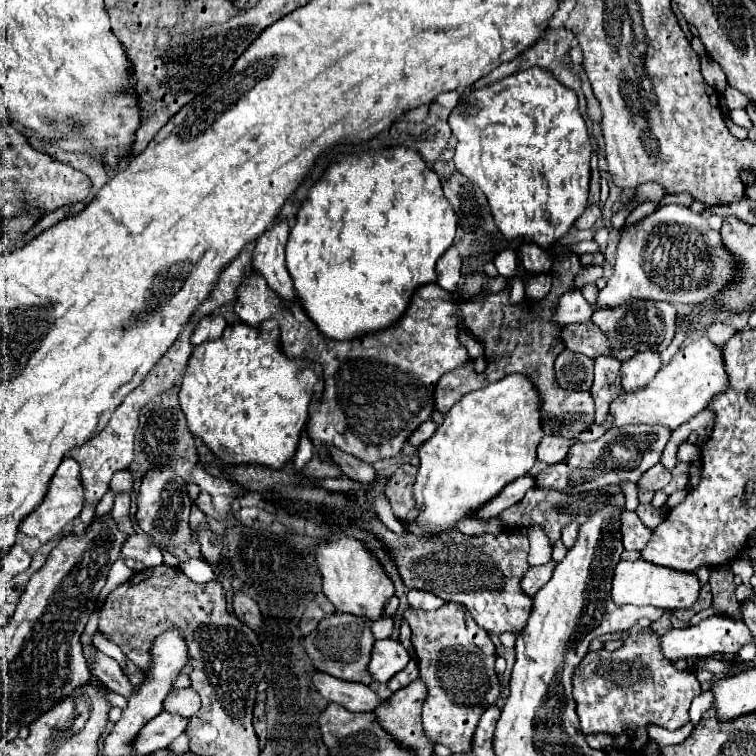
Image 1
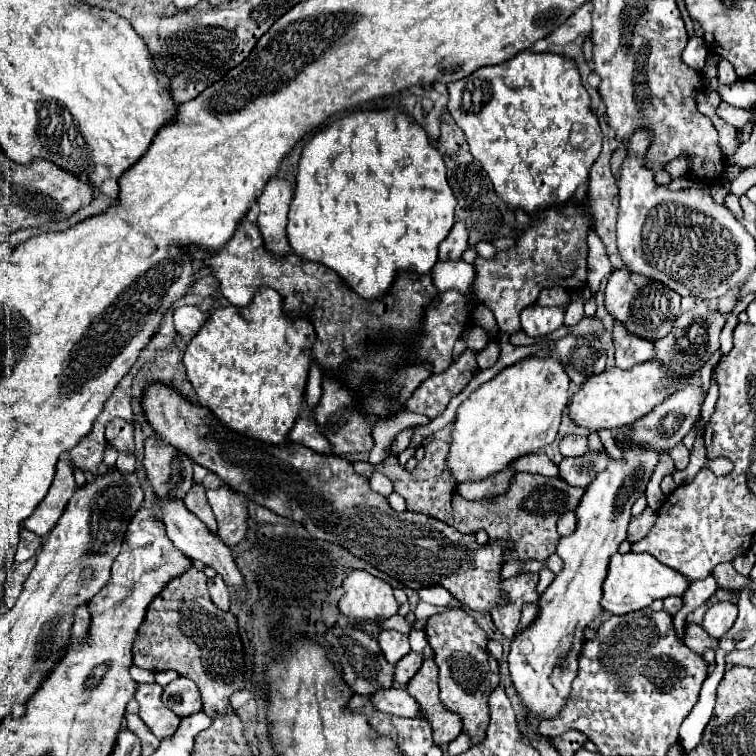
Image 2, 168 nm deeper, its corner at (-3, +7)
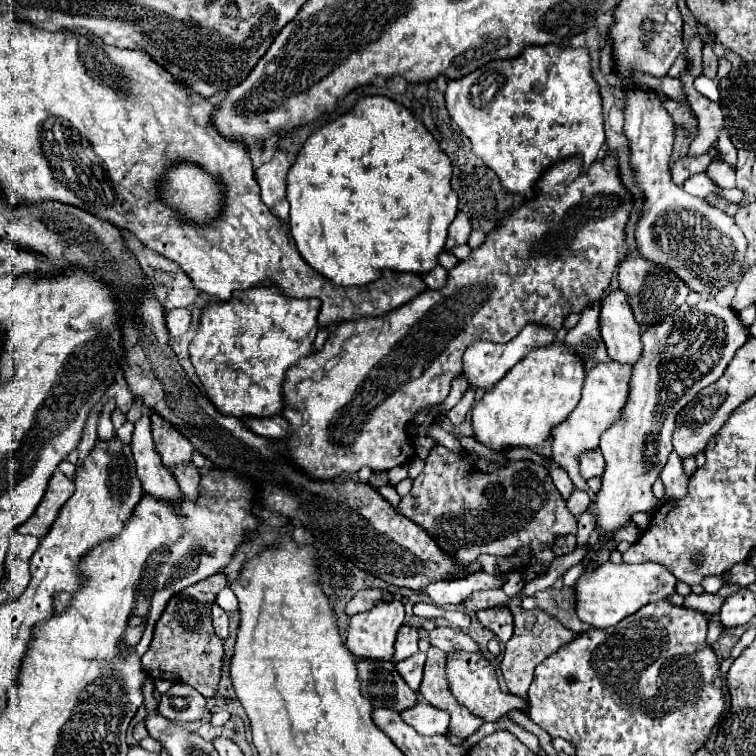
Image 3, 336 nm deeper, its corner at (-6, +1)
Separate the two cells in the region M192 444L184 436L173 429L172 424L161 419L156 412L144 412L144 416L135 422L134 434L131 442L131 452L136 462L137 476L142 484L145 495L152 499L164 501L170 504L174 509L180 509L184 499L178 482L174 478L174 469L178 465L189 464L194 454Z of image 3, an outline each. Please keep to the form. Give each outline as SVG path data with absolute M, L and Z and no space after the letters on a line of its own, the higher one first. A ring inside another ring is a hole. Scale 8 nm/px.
M150 411L149 415L153 443L162 465L170 473L174 473L178 465L189 464L195 451L192 444L189 444L189 440L184 439L184 436L173 429L172 424L161 419L156 412Z
M144 412L144 416L142 415L135 422L131 452L145 495L164 501L165 504L172 505L174 509L180 509L184 497L173 473L162 465L161 458L156 452L149 413Z

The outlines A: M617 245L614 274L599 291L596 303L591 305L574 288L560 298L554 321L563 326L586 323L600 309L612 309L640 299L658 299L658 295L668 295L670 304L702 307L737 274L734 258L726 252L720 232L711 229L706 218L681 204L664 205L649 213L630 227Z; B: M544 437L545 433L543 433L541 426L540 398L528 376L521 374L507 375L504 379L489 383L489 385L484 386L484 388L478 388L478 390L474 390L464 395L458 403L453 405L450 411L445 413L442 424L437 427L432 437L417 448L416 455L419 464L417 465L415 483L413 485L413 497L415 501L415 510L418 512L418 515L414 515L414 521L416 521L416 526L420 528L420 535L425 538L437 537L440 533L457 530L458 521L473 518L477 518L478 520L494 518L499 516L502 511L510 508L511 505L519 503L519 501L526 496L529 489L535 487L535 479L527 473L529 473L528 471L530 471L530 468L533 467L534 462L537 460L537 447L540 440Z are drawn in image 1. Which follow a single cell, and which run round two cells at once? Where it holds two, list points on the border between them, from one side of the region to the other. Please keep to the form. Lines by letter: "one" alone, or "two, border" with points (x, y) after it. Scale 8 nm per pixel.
A: one
B: two, border (526, 474), (512, 480), (488, 501), (474, 515), (475, 517)

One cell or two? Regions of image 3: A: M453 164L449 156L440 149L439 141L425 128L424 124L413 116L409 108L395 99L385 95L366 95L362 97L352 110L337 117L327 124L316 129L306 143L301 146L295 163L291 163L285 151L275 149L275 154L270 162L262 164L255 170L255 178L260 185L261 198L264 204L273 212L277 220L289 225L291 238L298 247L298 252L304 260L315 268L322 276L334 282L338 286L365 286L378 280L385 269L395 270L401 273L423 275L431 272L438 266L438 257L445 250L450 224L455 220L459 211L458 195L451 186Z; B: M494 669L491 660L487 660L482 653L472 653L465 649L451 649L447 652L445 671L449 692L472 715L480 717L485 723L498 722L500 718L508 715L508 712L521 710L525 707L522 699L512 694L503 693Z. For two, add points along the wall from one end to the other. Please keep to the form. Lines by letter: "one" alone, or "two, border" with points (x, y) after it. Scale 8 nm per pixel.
A: two, border (293, 163), (289, 167), (286, 176), (286, 198), (289, 203), (288, 223)
B: one

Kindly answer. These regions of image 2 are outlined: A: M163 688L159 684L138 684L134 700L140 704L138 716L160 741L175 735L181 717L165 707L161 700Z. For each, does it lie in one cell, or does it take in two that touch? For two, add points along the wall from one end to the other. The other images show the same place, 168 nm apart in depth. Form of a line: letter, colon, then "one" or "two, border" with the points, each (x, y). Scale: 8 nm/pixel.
A: one

